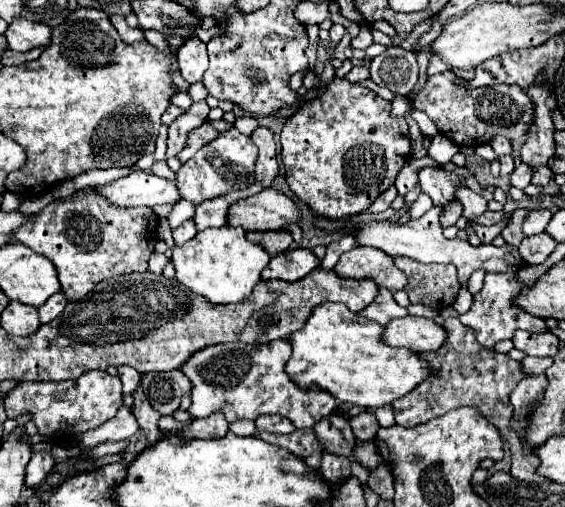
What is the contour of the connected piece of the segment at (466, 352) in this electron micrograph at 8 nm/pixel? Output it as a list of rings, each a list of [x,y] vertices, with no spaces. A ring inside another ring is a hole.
[[[445,319],[443,323],[445,331],[449,333],[445,345],[437,351],[429,351],[423,357],[431,365],[431,375],[427,381],[423,381],[415,391],[411,391],[407,397],[397,399],[393,403],[395,409],[395,421],[401,427],[415,427],[421,423],[427,423],[433,417],[443,415],[443,411],[463,407],[463,405],[477,405],[485,415],[501,429],[501,435],[505,437],[509,449],[511,449],[511,475],[525,479],[525,481],[545,481],[543,475],[535,475],[537,459],[533,453],[527,453],[523,449],[523,441],[519,433],[511,429],[511,417],[513,417],[513,407],[509,403],[509,395],[513,387],[519,383],[519,379],[525,377],[523,365],[515,359],[511,359],[505,353],[497,353],[491,349],[485,349],[477,343],[475,331],[471,327],[463,325],[459,319]]]

